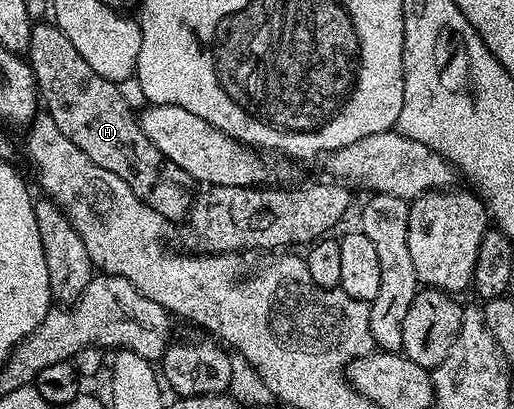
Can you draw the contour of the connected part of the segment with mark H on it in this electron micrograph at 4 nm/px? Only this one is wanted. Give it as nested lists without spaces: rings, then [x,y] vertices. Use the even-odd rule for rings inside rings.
[[[46,19],[31,24],[28,60],[34,68],[34,80],[38,83],[41,104],[52,123],[60,127],[62,134],[72,139],[72,143],[76,143],[76,147],[80,147],[80,151],[84,151],[88,159],[96,163],[96,167],[104,167],[104,171],[120,175],[120,179],[124,179],[124,183],[128,183],[128,187],[132,187],[134,194],[145,205],[152,207],[152,211],[156,211],[163,219],[181,222],[194,203],[196,183],[188,174],[180,171],[176,163],[172,163],[167,157],[160,155],[160,151],[156,151],[148,135],[144,135],[135,110],[130,109],[128,103],[121,98],[117,84],[98,75],[83,55],[76,51],[71,40],[64,35],[64,31]]]

